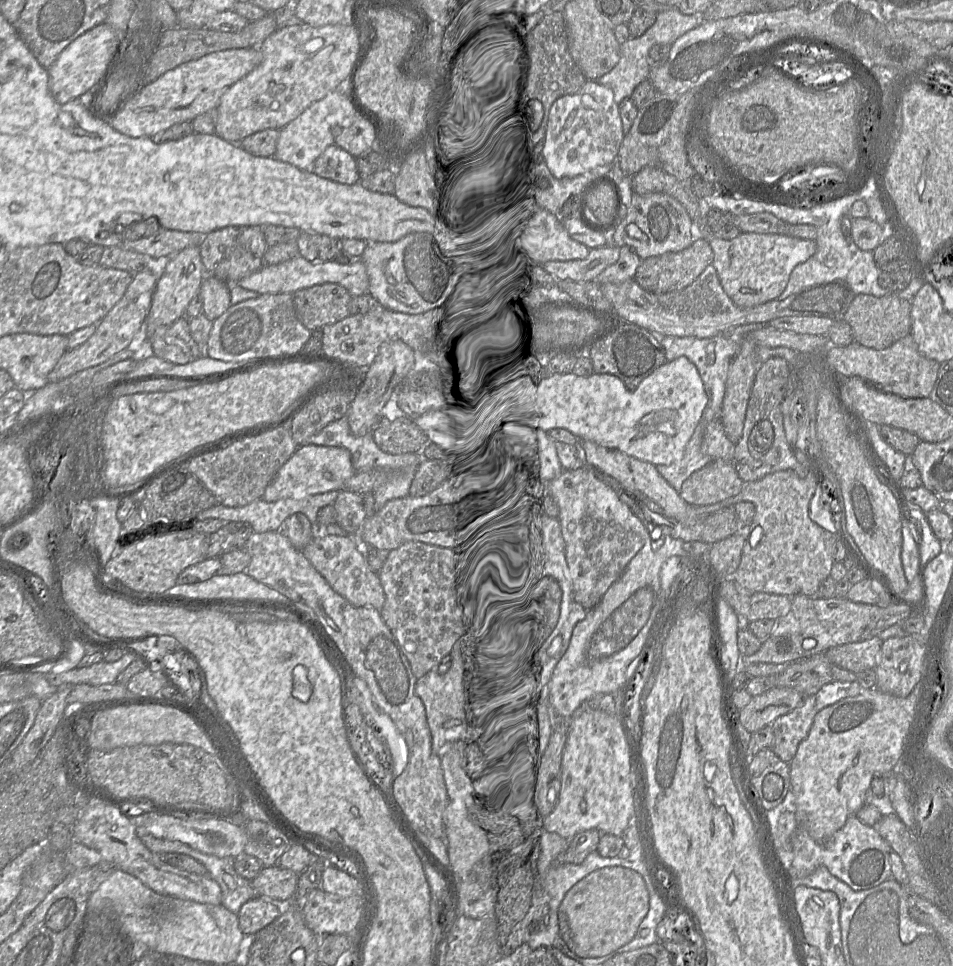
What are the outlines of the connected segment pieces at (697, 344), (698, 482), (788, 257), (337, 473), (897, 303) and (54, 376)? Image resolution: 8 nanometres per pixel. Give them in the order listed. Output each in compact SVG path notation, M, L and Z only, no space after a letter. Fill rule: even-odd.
M658 335L658 341L664 350L667 361L679 357L686 357L698 369L702 378L705 392L708 396L708 405L703 413L703 421L722 418L722 404L728 369L733 358L738 354L742 338L716 336L712 338L680 337Z
M711 461L685 480L679 495L690 506L707 506L737 496L744 484L733 461Z
M707 216L700 218L702 237L706 238L713 251L712 265L716 269L720 283L728 297L740 307L752 307L767 301L775 300L784 291L792 270L807 261L816 252L814 240L802 239L782 234L740 233L731 240L712 236L708 231Z
M305 444L279 469L266 487L262 499L275 502L286 498L302 499L330 491L342 491L354 473L351 453L346 448L327 444Z
M892 293L883 297L858 294L844 315L854 333L854 339L861 345L873 349L885 349L911 333L911 302Z
M150 270L132 274L132 281L122 299L111 309L98 325L95 333L84 344L67 350L48 375L48 382L59 382L75 373L103 364L117 353L126 349L149 316L152 295L157 278Z

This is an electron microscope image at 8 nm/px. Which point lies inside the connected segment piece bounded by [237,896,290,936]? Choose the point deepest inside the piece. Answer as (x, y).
(256, 914)

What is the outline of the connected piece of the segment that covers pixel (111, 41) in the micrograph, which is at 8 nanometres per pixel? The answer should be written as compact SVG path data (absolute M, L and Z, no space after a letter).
M106 22L88 30L71 42L47 68L49 75L49 91L60 104L78 99L97 83L105 72L117 45L118 33Z

